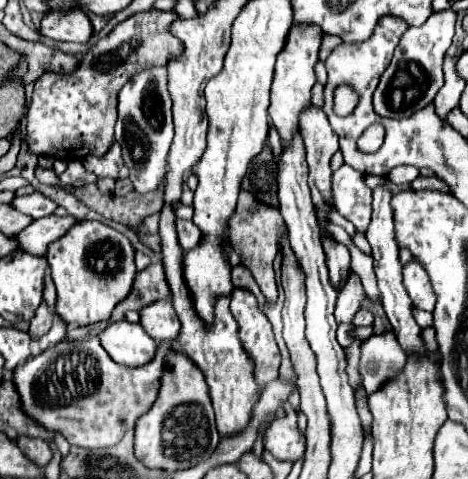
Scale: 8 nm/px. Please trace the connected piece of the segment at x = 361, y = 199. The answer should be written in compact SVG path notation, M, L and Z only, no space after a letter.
M348 164L332 174L332 192L336 210L350 220L360 234L366 234L372 216L372 190L364 182L364 174Z

